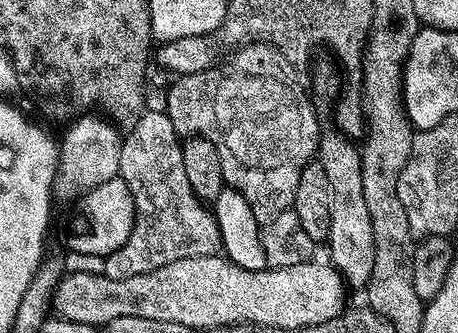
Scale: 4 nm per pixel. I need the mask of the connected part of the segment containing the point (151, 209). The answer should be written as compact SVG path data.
M144 111L136 116L135 124L126 132L122 138L119 177L135 198L135 226L131 228L129 239L125 239L125 243L121 243L117 251L105 257L103 276L109 279L133 279L133 275L157 271L157 267L165 267L165 263L173 263L177 259L216 256L223 248L218 223L214 212L195 196L195 188L189 183L177 126L167 118L166 112Z

